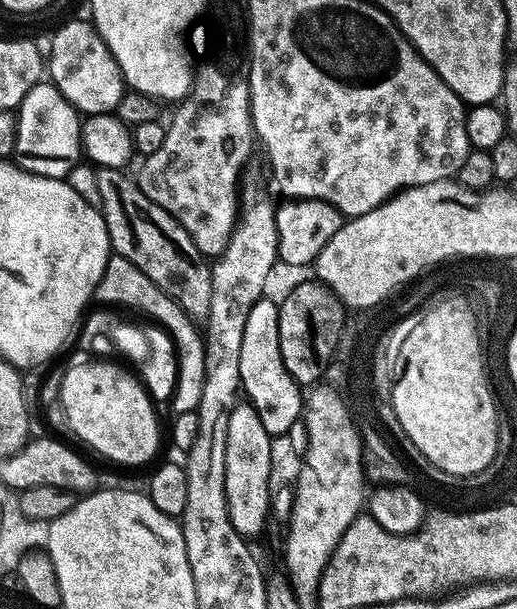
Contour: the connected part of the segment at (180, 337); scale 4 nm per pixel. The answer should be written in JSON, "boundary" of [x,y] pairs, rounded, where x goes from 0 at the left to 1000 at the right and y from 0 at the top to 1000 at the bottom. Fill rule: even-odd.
{"boundary":[[[219,415],[211,420],[211,432],[203,437],[199,455],[191,461],[184,479],[186,496],[213,498],[213,506],[244,504],[250,511],[275,511],[296,522],[298,532],[309,534],[325,544],[342,576],[342,634],[335,642],[331,667],[344,681],[364,675],[379,675],[389,665],[393,652],[393,632],[397,631],[397,563],[391,545],[381,545],[383,532],[368,524],[366,516],[344,501],[337,491],[292,455],[284,455],[253,429],[246,429],[234,419]]]}

